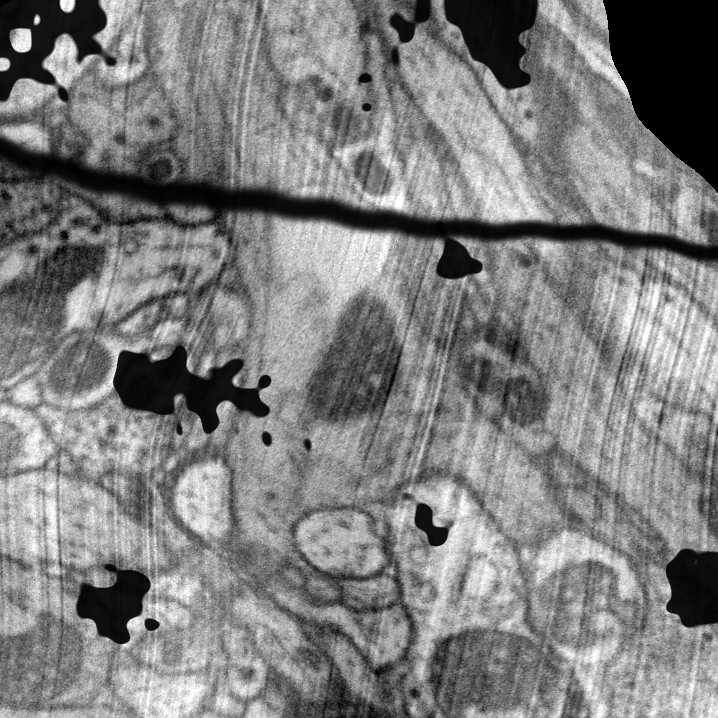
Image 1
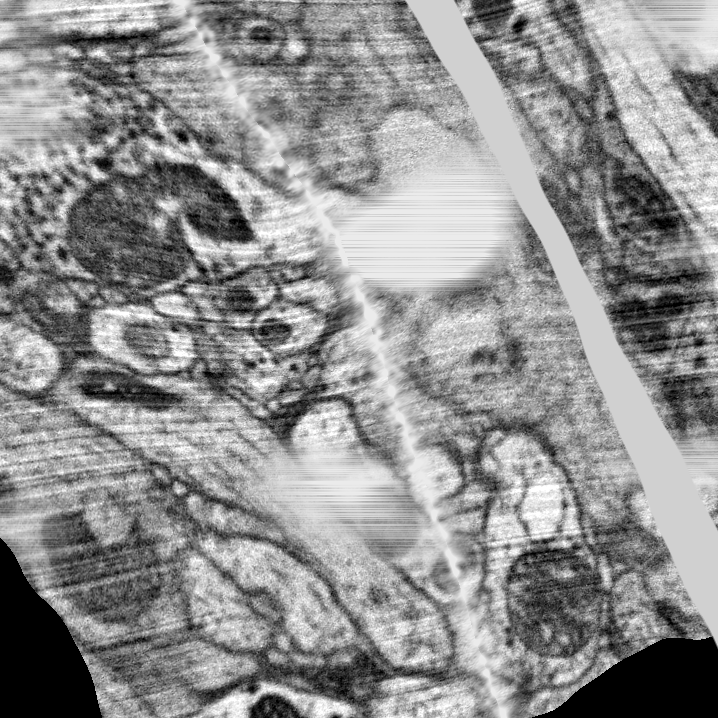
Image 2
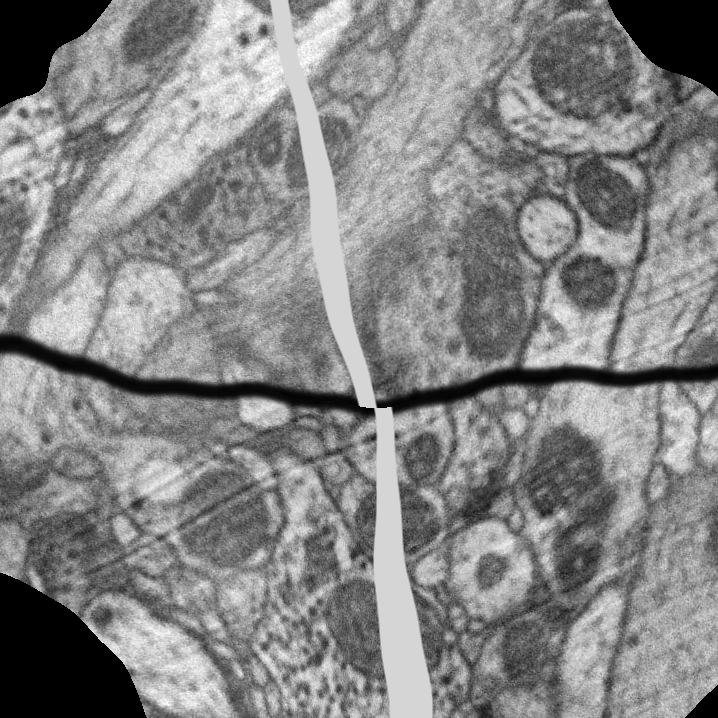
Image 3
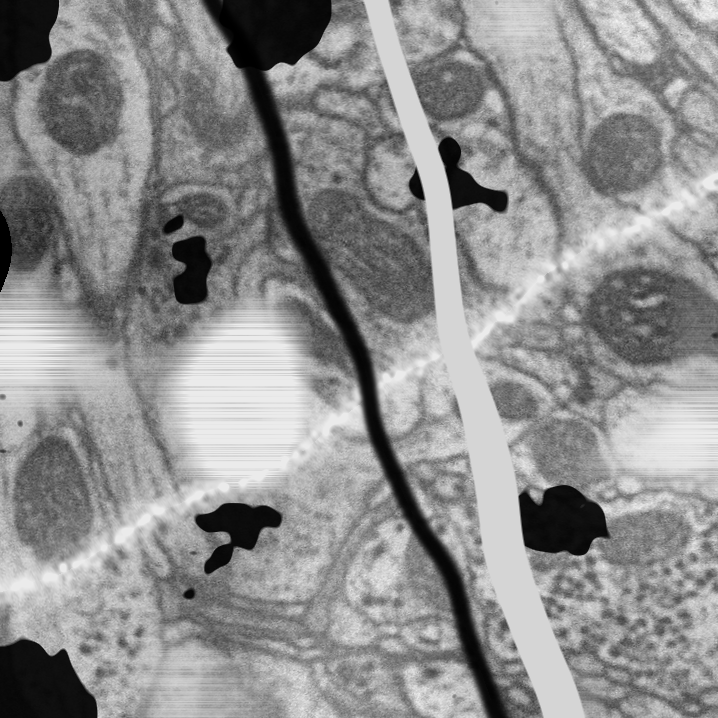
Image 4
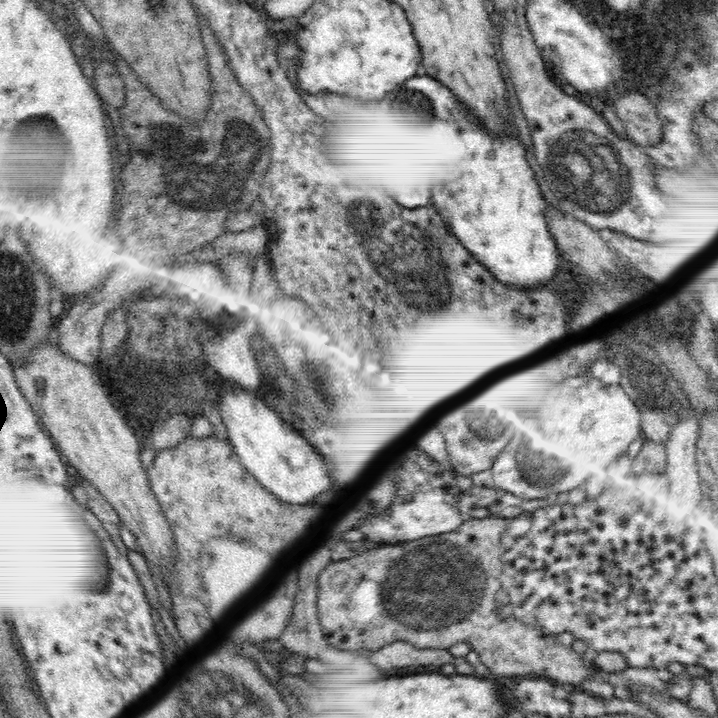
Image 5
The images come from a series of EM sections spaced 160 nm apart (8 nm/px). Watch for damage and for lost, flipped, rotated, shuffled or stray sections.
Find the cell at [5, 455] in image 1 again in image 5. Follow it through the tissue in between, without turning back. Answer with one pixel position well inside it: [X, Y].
[591, 428]

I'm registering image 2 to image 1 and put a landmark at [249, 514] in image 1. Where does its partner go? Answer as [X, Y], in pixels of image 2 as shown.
[365, 439]

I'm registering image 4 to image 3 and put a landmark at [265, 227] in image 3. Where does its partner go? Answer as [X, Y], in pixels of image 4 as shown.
[228, 281]

